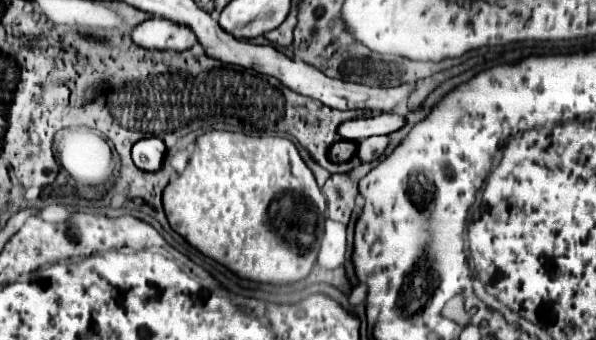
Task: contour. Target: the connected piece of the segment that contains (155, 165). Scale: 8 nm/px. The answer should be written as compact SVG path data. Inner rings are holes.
M145 137L133 145L133 161L145 173L159 171L163 167L165 153L167 145L159 137Z

